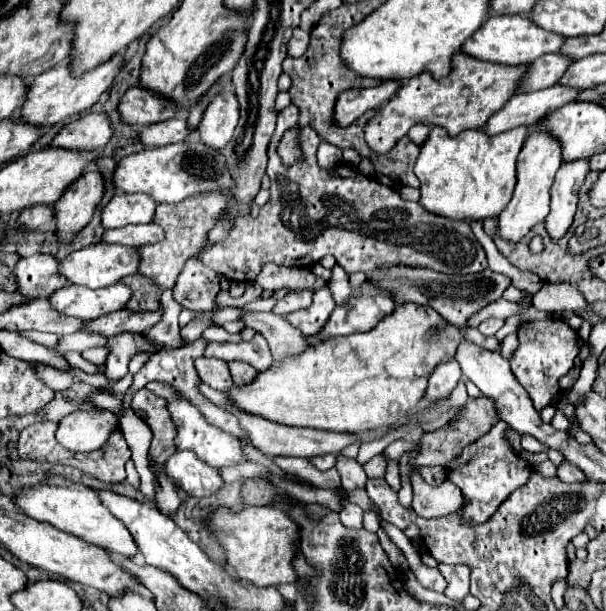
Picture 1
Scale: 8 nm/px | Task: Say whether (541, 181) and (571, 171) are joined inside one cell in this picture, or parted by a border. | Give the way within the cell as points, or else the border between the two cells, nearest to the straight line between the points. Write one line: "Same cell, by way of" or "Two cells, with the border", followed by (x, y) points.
Two cells, with the border (544, 222), (547, 214), (550, 212), (550, 191), (554, 184), (554, 177), (564, 161)

